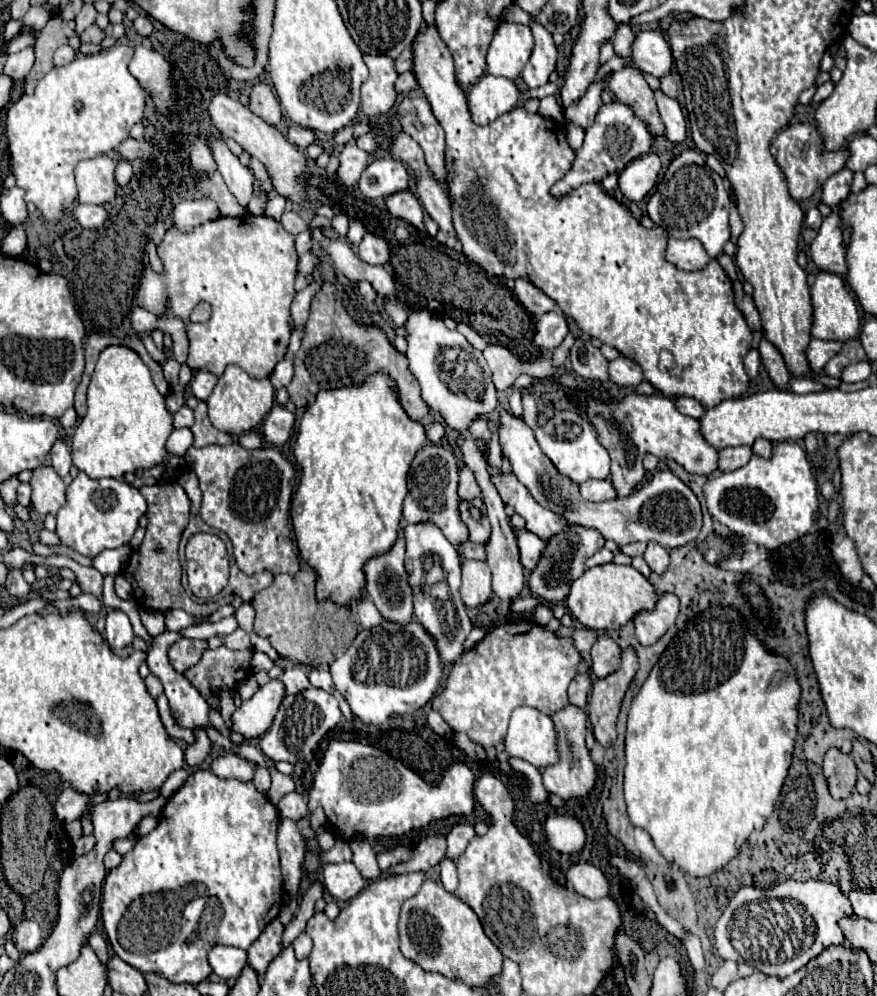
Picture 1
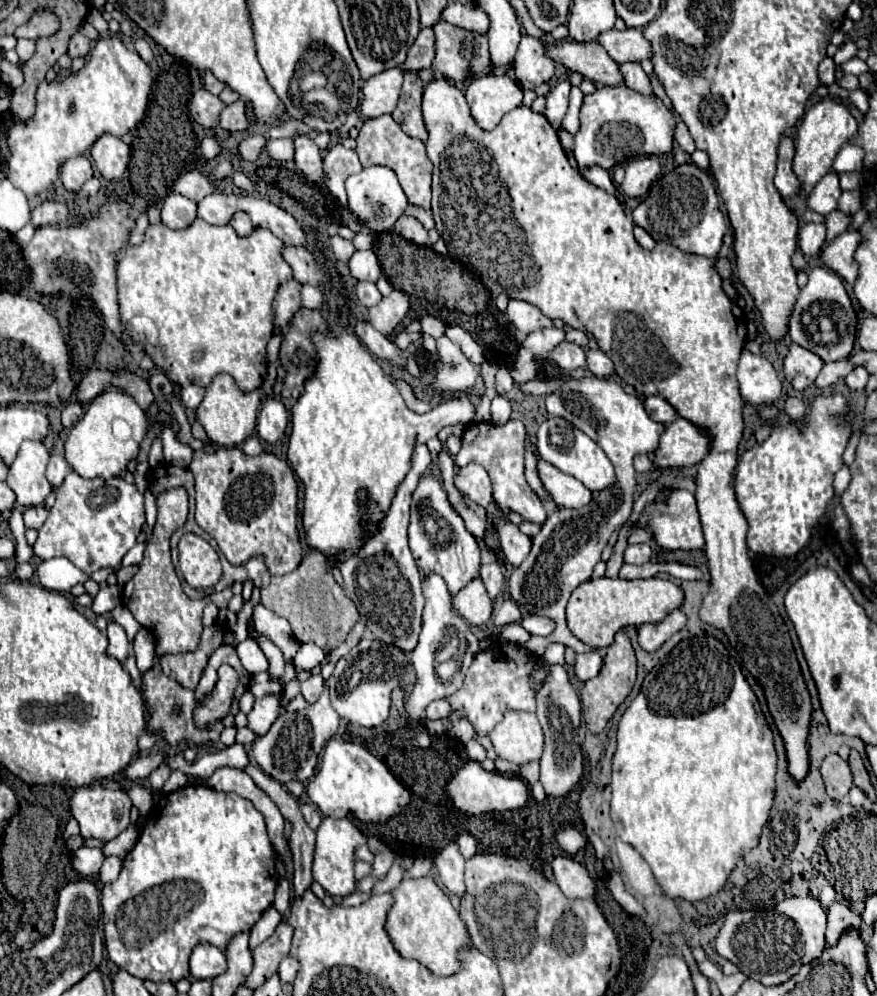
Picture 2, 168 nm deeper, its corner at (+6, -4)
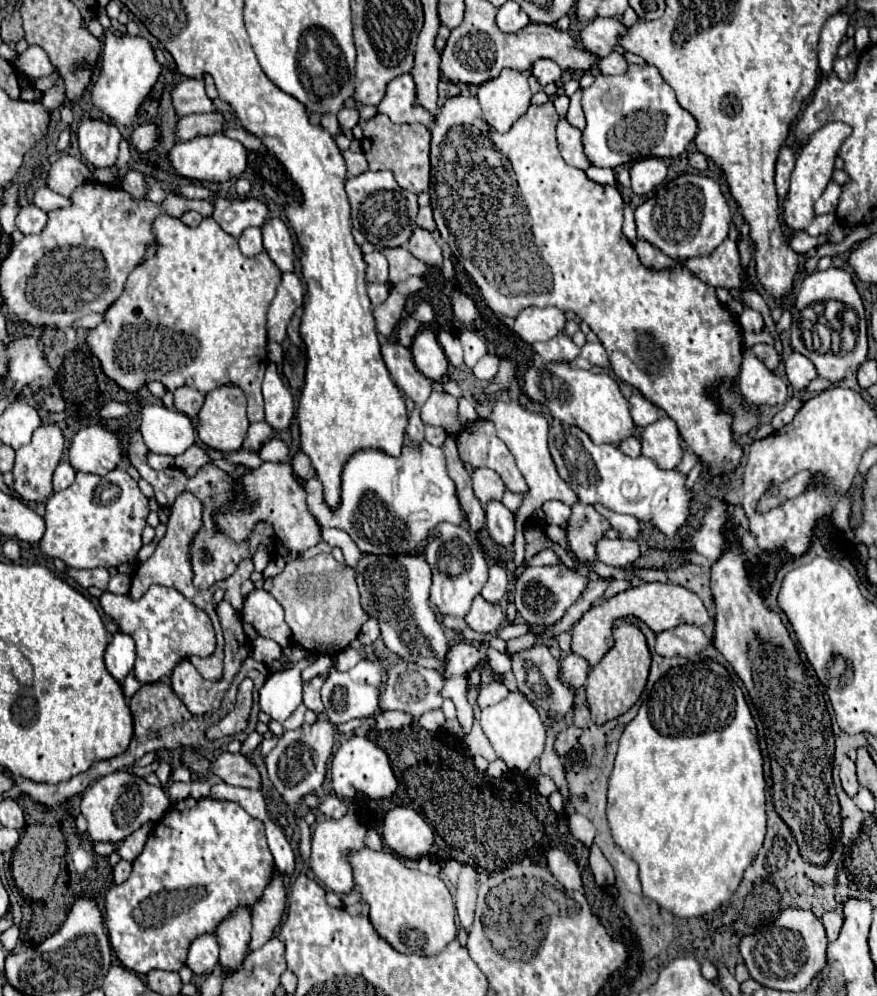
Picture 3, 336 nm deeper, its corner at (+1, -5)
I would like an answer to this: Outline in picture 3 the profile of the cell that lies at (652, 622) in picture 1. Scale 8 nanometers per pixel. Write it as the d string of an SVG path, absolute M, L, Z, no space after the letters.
M677 627L675 631L663 631L657 635L655 651L661 657L687 657L695 661L695 657L709 645L707 635L699 627Z

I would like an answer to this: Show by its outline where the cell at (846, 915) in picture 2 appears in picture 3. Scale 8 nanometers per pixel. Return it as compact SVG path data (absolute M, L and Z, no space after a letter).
M835 911L825 913L825 915L821 917L821 923L825 925L827 939L829 939L829 941L835 941L837 935L839 935L839 931L841 931L841 925L843 925L843 915L841 915L841 913L835 913Z

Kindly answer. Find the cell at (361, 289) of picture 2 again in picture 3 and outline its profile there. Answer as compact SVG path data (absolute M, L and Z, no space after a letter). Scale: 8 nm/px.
M369 283L367 291L369 291L369 299L371 299L373 307L383 303L383 299L387 299L387 295L389 295L389 287L387 285L377 285L377 283Z

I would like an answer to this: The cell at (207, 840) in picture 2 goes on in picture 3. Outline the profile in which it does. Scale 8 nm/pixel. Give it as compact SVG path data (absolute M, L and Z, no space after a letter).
M189 797L173 803L169 813L151 831L141 855L133 861L131 877L121 885L111 887L107 893L105 925L117 959L139 975L145 975L155 967L179 971L185 965L191 939L207 931L213 933L215 923L231 915L231 907L237 907L239 903L253 907L253 903L263 895L273 869L275 863L267 847L265 827L241 805L233 801L215 801L209 797Z

